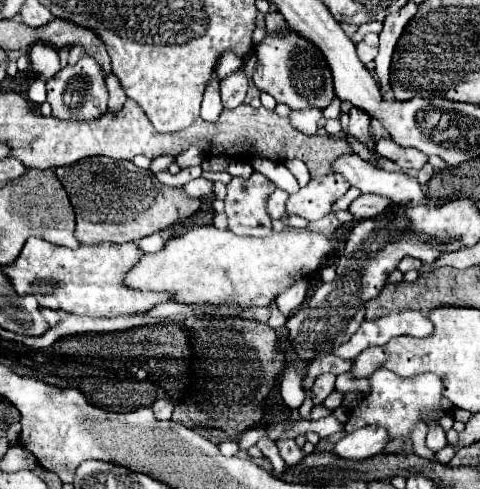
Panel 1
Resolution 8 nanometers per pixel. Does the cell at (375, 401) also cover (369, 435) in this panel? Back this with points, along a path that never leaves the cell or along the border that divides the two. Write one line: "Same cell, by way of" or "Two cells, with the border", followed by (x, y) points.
Two cells, with the border (347, 433), (355, 432), (356, 430), (359, 430), (361, 427), (364, 426), (380, 425), (385, 428), (385, 431), (389, 432), (389, 437), (391, 439)

